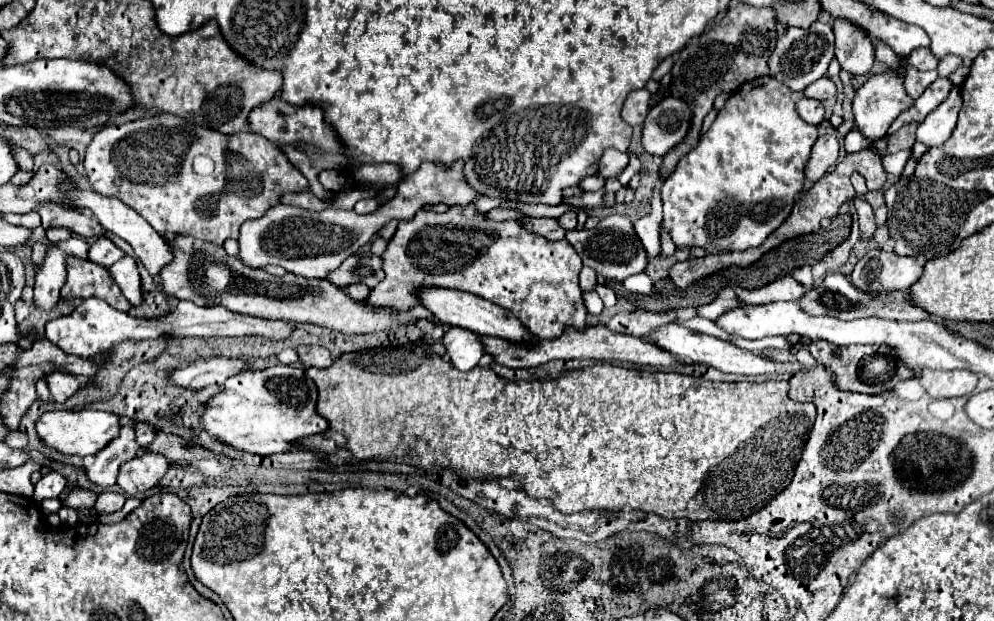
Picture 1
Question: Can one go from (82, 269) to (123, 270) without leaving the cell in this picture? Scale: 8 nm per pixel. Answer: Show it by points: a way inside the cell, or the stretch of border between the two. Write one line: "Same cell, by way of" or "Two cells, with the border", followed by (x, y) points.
Two cells, with the border (109, 269), (113, 280), (118, 284), (121, 292), (132, 304), (132, 307)

